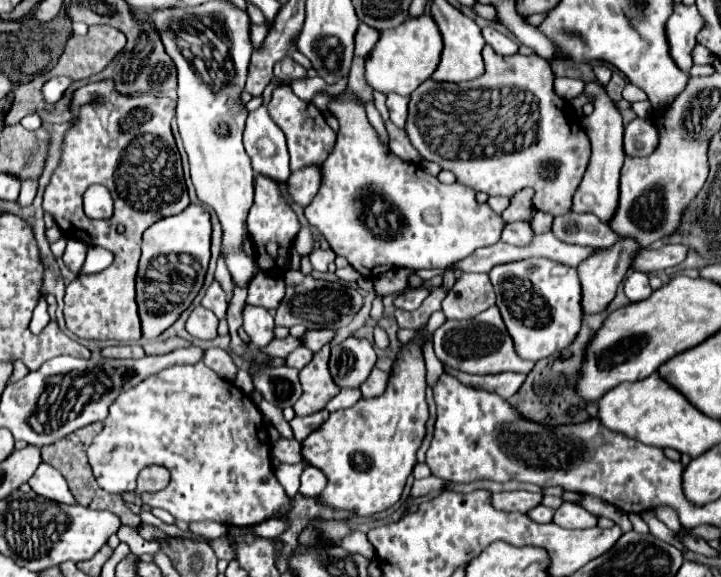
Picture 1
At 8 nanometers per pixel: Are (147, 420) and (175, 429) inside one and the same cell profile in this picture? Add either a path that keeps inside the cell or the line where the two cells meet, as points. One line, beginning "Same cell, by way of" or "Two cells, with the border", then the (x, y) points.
Same cell, by way of (161, 427)

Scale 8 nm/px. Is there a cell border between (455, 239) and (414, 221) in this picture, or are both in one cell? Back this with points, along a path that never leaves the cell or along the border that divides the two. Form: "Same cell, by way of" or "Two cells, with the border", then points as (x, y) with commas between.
Same cell, by way of (441, 237), (430, 233)

